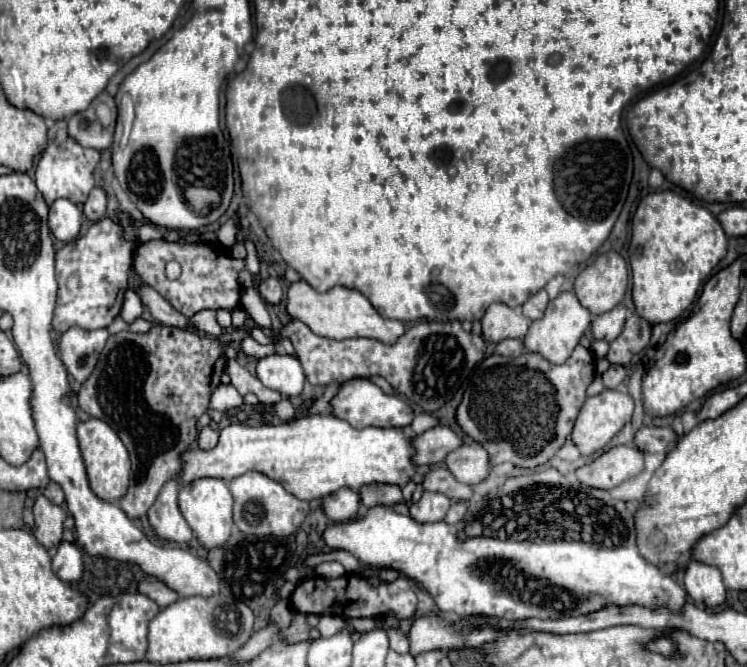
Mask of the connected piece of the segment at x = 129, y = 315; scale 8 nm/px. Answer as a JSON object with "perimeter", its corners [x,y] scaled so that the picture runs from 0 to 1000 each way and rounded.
{"perimeter":[[[170,435],[167,447],[165,447],[165,459],[162,459],[159,474],[162,474],[167,483],[178,483],[178,480],[183,480],[183,477],[189,474],[189,468],[191,468],[191,453],[189,453],[189,447],[186,447],[178,435]]]}

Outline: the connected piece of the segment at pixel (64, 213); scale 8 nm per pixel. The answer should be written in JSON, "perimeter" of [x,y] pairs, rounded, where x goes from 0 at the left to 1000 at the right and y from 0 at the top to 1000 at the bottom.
{"perimeter":[[[79,297],[66,312],[66,345],[82,363],[95,363],[103,357],[108,342],[106,312],[87,297]]]}

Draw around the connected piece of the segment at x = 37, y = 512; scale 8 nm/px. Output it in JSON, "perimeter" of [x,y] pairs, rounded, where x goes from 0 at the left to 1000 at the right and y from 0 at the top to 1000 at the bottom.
{"perimeter":[[[55,741],[55,744],[50,744],[50,750],[44,756],[44,774],[47,774],[44,801],[47,801],[50,813],[55,813],[60,822],[76,819],[82,813],[82,801],[84,801],[84,780],[90,774],[84,768],[84,762],[71,756],[68,750],[63,750]]]}

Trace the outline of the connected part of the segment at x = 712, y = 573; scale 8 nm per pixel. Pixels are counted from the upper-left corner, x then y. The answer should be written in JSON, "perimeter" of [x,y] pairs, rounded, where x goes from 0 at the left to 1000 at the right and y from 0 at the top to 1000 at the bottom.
{"perimeter":[[[922,843],[917,855],[917,885],[922,897],[933,906],[944,906],[946,912],[957,912],[971,903],[971,879],[963,855],[957,849],[941,843]]]}

